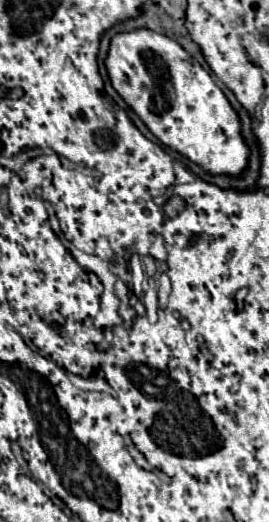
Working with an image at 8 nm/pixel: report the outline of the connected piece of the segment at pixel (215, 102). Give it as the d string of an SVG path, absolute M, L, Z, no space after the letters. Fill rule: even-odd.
M151 30L117 34L111 40L105 66L113 88L165 146L199 164L211 176L239 176L247 168L251 150L241 136L241 120L237 112L229 104L223 90L213 82L211 74L175 40Z

